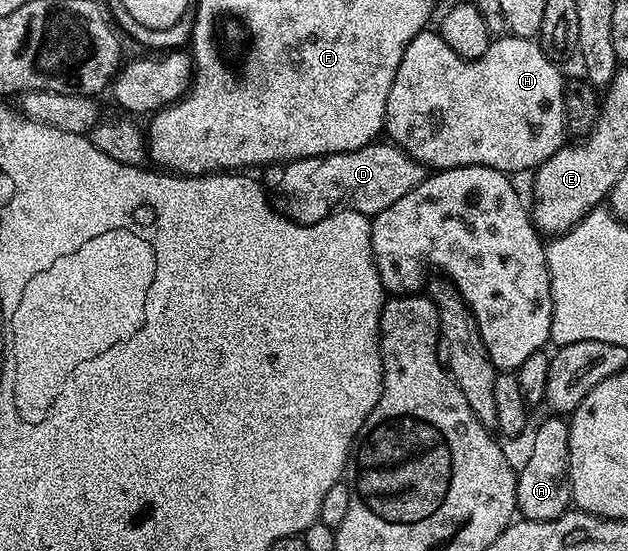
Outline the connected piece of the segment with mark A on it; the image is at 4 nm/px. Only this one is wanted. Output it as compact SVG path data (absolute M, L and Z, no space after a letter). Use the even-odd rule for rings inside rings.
M549 416L537 426L525 463L517 470L517 509L527 522L555 520L571 506L569 485L569 423L564 417Z

